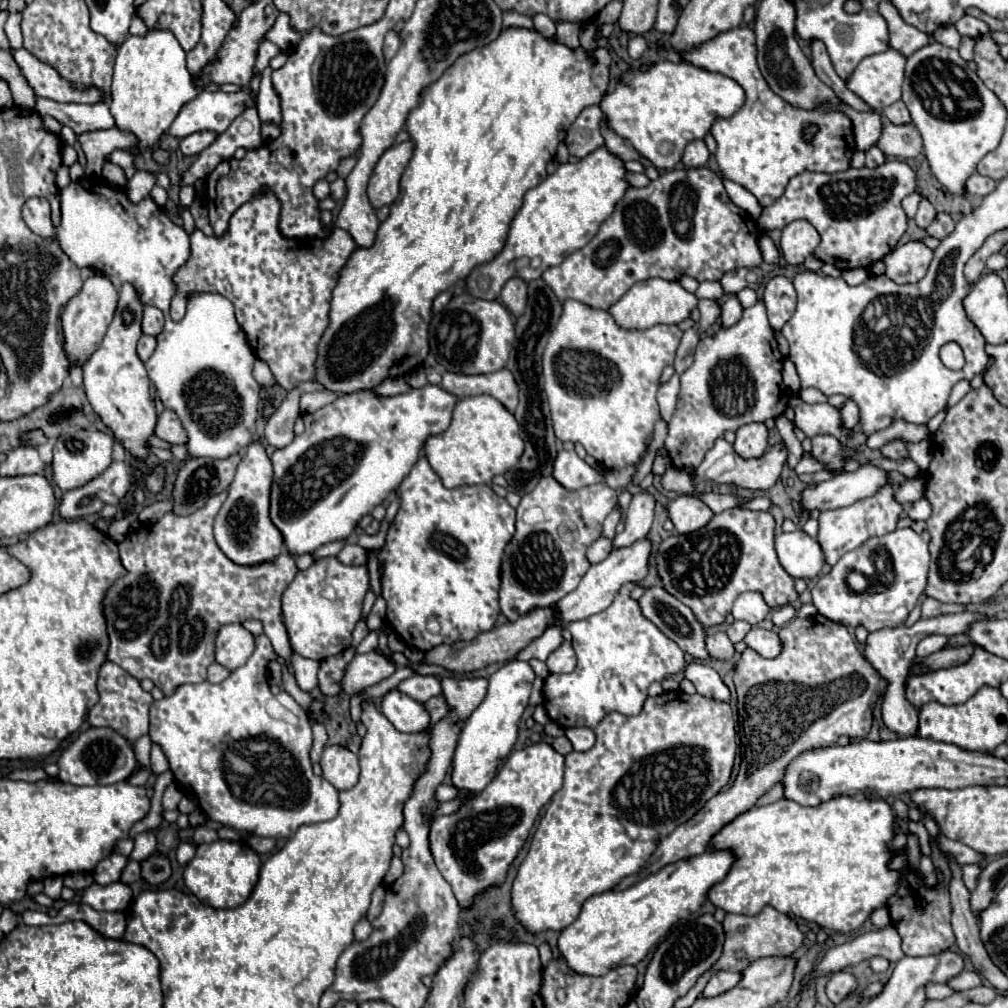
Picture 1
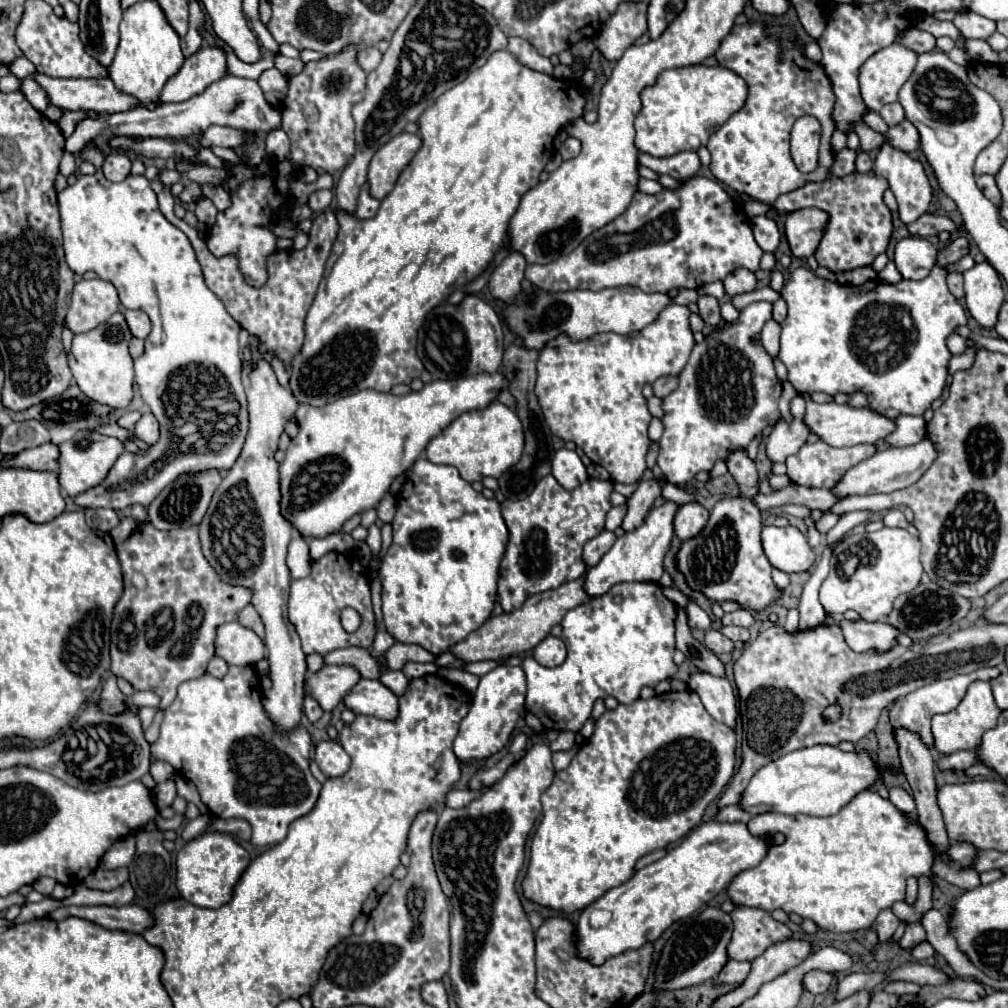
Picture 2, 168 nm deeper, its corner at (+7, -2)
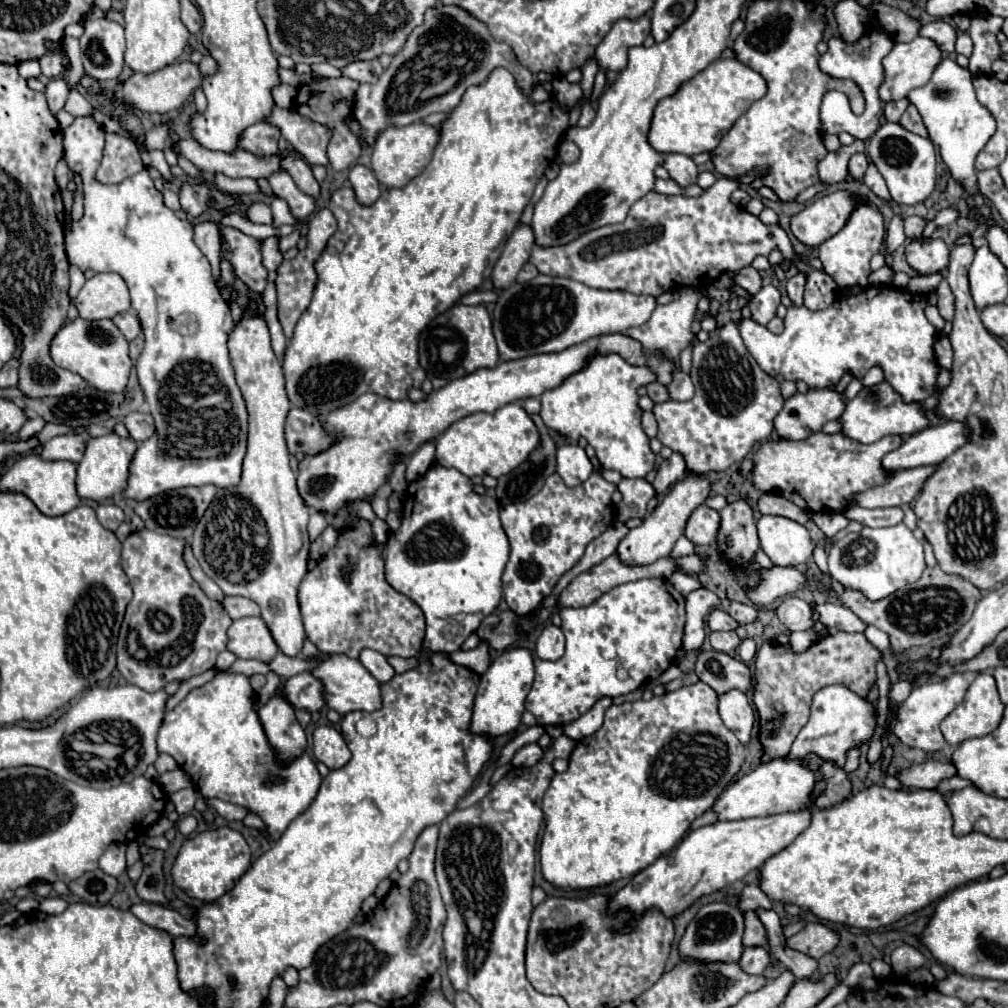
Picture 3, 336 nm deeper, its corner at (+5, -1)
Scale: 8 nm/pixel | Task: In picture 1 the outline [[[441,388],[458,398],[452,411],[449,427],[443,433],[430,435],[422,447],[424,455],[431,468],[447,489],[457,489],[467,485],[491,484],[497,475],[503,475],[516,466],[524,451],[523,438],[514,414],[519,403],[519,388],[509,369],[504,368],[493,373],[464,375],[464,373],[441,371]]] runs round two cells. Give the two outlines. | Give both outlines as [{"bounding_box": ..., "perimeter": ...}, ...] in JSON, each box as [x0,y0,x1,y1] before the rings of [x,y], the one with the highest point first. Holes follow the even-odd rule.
[{"bounding_box":[441,368,519,414],"perimeter":[[[504,368],[493,373],[480,373],[475,375],[464,375],[464,373],[452,371],[441,371],[441,388],[463,398],[472,395],[489,395],[505,406],[511,414],[519,403],[519,388],[509,369]]]},{"bounding_box":[421,394,524,489],"perimeter":[[[483,394],[458,398],[449,427],[443,433],[430,435],[421,455],[429,461],[447,489],[457,489],[466,484],[491,484],[495,476],[504,476],[516,466],[523,451],[524,442],[514,414],[493,397]]]}]

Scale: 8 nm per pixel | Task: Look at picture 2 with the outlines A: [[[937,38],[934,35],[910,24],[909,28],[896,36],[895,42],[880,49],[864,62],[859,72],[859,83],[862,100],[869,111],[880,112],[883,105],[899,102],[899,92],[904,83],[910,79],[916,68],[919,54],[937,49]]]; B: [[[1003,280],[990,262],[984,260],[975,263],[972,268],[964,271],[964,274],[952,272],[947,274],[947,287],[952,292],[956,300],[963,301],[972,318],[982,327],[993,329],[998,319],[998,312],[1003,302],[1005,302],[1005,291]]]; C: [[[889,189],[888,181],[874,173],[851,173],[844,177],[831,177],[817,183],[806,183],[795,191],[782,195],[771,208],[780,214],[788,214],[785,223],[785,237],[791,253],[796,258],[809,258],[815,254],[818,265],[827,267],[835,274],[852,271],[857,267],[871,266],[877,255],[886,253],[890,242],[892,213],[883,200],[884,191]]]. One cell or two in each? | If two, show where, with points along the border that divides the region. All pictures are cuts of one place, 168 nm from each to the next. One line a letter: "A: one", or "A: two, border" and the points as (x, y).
A: two, border (895, 42), (899, 42), (919, 53)
B: two, border (963, 274), (963, 287), (963, 300)
C: two, border (788, 214), (805, 206), (817, 206), (828, 215), (815, 253)

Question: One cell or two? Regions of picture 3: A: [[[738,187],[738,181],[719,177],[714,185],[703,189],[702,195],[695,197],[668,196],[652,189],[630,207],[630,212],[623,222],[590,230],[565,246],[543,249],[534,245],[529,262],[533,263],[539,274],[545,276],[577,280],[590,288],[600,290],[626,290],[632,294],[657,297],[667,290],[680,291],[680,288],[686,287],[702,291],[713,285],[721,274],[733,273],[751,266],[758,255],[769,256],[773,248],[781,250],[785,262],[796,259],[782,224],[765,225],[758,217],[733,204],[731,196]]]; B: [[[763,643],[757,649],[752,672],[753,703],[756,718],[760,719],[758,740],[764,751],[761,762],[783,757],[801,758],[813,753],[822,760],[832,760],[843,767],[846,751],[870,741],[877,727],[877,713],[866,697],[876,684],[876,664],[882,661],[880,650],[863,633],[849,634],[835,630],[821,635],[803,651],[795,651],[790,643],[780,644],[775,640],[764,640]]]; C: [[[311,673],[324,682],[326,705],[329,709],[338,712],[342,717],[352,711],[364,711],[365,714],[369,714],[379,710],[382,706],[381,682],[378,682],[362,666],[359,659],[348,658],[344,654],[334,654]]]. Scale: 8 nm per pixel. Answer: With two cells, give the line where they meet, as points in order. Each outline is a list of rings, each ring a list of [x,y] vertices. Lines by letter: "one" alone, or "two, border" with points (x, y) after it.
A: one
B: two, border (865, 699), (840, 683), (822, 687), (812, 697), (808, 719), (799, 730), (787, 756)
C: one

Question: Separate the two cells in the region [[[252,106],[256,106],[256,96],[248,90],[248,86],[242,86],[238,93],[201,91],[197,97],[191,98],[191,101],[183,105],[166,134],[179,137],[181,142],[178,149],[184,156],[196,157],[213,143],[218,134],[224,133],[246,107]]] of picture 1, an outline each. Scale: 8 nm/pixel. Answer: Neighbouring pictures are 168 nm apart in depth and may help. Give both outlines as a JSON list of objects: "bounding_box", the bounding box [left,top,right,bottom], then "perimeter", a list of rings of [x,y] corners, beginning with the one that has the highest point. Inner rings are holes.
[{"bounding_box":[166,86,256,139],"perimeter":[[[242,86],[242,90],[238,91],[238,93],[225,93],[221,90],[214,92],[201,91],[197,97],[191,98],[191,101],[183,105],[175,121],[167,129],[166,134],[181,139],[191,135],[191,133],[200,131],[213,131],[213,133],[217,134],[224,133],[246,107],[252,106],[256,106],[256,96],[248,90],[248,86]]]},{"bounding_box":[178,131,218,157],"perimeter":[[[213,131],[191,133],[191,135],[180,139],[181,142],[178,149],[184,156],[196,157],[203,149],[209,147],[216,137],[218,137],[218,134],[213,133]]]}]

